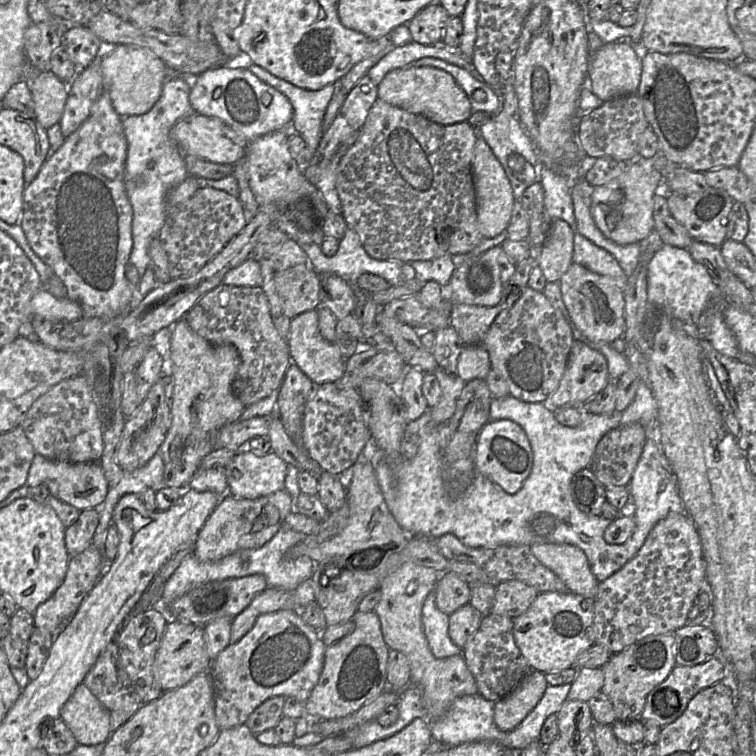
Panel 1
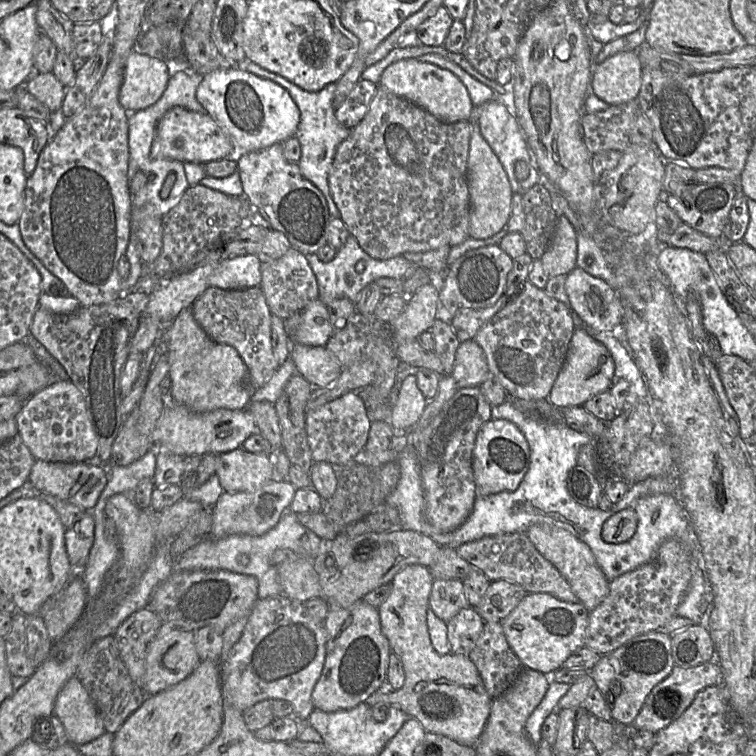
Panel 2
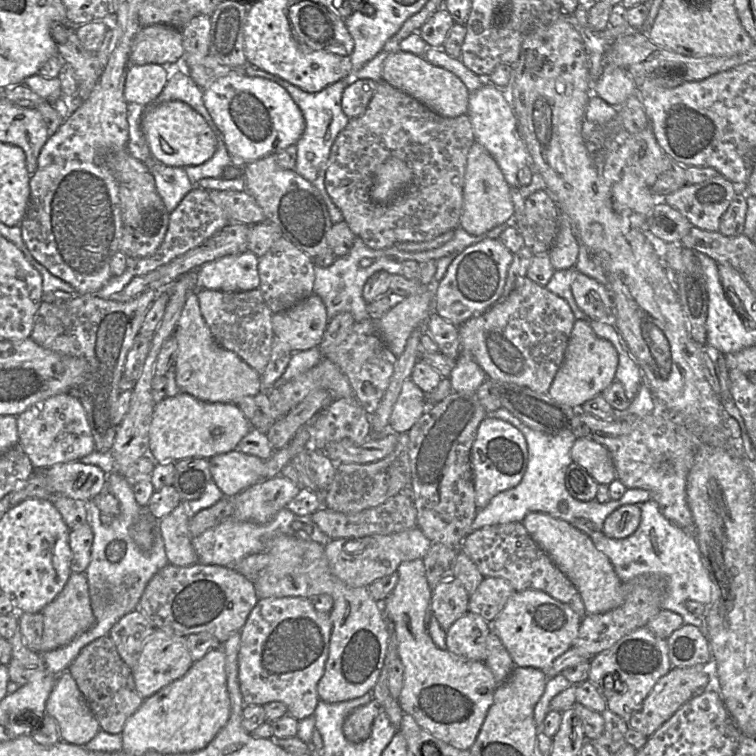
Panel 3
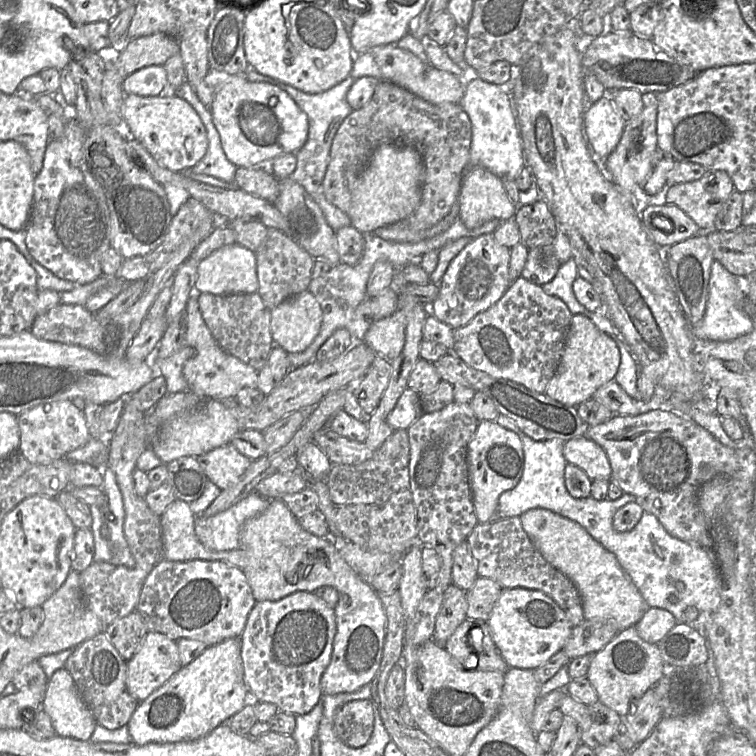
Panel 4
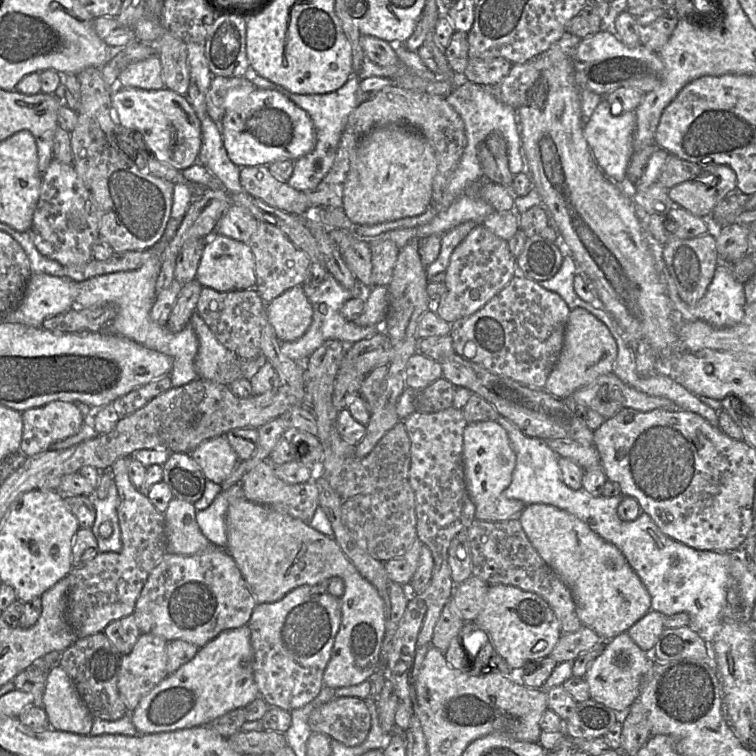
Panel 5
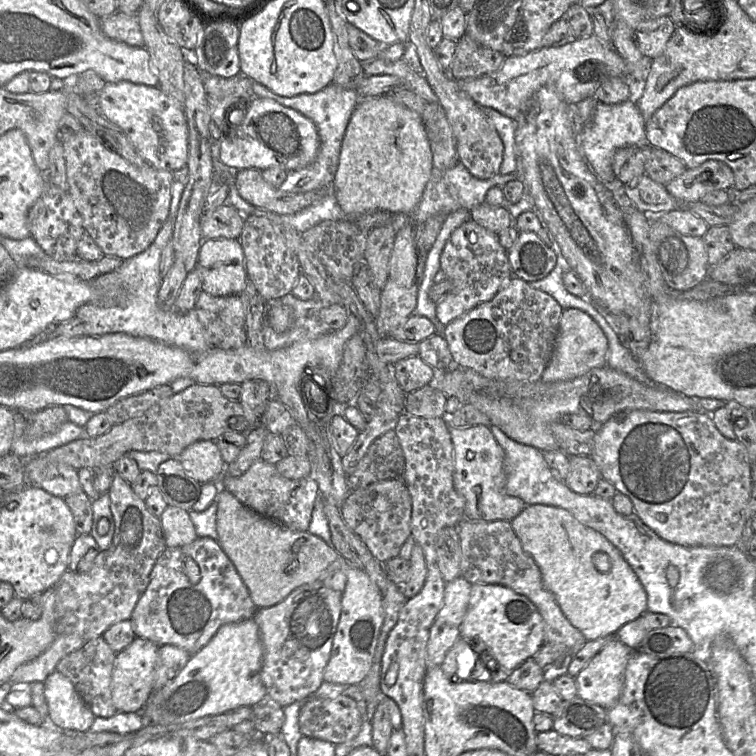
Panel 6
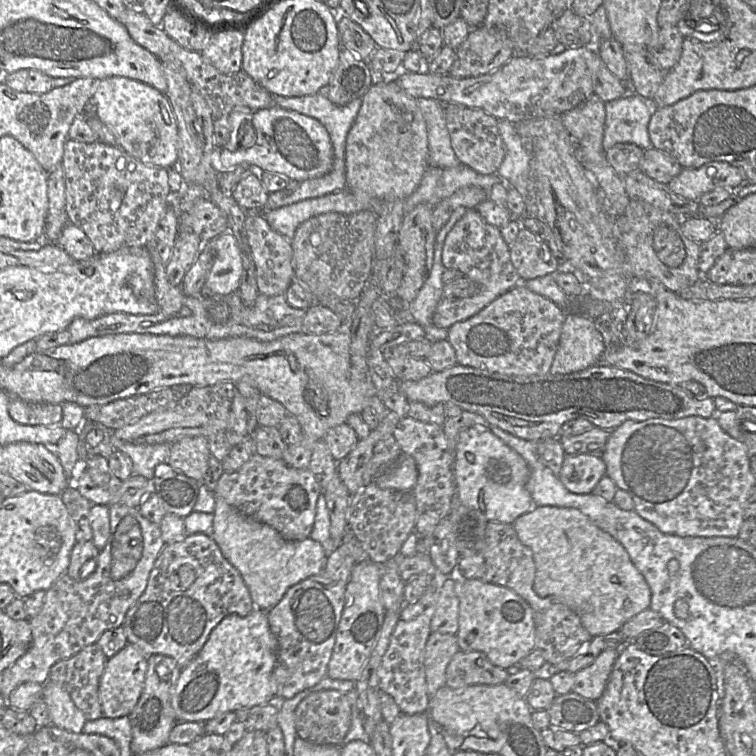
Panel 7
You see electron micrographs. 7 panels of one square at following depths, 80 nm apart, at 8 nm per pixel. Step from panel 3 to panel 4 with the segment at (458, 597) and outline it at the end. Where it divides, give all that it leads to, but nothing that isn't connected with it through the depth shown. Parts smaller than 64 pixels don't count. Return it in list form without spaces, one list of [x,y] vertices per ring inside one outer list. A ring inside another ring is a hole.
[[[451,584],[444,592],[443,602],[435,621],[434,642],[445,649],[445,644],[456,628],[467,618],[466,591]]]

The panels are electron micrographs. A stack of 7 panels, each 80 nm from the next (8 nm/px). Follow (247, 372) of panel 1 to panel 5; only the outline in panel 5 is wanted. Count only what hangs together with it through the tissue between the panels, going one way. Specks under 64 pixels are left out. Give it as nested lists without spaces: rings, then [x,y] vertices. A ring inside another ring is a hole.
[[[202,288],[196,305],[196,312],[202,317],[217,340],[242,360],[254,360],[262,356],[260,338],[262,327],[268,324],[266,303],[256,289],[218,292]]]

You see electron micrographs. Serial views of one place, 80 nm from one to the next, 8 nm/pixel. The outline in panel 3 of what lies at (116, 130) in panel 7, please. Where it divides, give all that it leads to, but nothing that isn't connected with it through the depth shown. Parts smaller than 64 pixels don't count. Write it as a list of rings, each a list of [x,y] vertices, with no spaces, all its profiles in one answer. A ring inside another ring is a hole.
[[[179,100],[150,105],[141,116],[140,126],[154,158],[167,166],[185,168],[200,165],[213,156],[218,144],[217,133],[197,111]]]

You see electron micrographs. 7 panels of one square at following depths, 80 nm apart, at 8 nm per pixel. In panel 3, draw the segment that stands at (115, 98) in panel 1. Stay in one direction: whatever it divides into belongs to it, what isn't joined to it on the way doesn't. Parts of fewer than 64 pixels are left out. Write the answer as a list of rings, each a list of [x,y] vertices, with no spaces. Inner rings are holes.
[[[130,64],[124,85],[124,98],[134,109],[154,104],[169,79],[167,69],[159,64]]]

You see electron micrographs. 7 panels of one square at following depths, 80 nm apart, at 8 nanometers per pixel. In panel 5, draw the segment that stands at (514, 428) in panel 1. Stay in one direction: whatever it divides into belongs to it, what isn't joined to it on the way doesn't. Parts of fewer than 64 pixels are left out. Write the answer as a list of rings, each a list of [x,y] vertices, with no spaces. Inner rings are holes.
[[[480,421],[480,422],[474,422],[474,423],[469,423],[464,430],[463,433],[463,467],[464,467],[464,478],[465,478],[465,484],[467,491],[469,493],[469,496],[475,506],[475,519],[476,520],[481,520],[481,521],[502,521],[502,520],[507,520],[513,517],[518,517],[521,511],[524,509],[525,504],[516,499],[509,499],[506,498],[503,495],[503,491],[510,485],[511,480],[512,480],[512,474],[513,470],[515,468],[516,464],[516,456],[513,451],[513,448],[511,446],[508,434],[506,430],[497,422],[497,421]]]

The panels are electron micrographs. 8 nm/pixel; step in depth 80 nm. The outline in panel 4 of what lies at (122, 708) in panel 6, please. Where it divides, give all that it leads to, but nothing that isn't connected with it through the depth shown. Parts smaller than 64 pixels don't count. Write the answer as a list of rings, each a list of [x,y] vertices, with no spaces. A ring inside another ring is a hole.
[[[149,631],[136,653],[127,661],[127,689],[141,702],[182,667],[176,640]]]

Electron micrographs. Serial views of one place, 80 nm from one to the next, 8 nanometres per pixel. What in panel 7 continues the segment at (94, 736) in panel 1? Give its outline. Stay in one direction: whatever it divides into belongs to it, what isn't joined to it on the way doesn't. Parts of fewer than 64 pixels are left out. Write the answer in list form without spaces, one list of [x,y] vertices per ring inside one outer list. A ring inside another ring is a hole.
[[[48,680],[43,684],[43,700],[54,726],[73,733],[82,732],[87,719],[64,688]]]

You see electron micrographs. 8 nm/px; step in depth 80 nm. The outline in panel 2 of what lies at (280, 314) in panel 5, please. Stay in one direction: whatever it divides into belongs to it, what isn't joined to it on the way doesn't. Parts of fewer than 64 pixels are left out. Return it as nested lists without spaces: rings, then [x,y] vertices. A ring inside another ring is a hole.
[[[316,299],[301,312],[299,323],[290,333],[291,339],[307,346],[324,346],[333,335],[328,309],[321,299]]]

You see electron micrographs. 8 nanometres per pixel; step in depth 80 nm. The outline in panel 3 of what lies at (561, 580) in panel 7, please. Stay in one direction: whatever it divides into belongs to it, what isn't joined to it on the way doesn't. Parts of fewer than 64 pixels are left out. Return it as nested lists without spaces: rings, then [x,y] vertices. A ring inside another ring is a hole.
[[[543,512],[528,513],[522,524],[533,541],[577,588],[586,615],[608,612],[624,602],[627,585],[619,579],[609,558],[595,547],[587,534]]]

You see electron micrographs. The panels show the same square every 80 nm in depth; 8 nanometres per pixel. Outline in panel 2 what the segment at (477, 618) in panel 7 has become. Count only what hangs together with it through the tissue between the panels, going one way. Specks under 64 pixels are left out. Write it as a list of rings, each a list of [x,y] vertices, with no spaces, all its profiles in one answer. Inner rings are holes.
[[[527,593],[519,604],[501,621],[506,640],[524,669],[539,671],[547,676],[562,668],[566,659],[585,646],[590,612],[581,602],[564,602],[549,593]]]

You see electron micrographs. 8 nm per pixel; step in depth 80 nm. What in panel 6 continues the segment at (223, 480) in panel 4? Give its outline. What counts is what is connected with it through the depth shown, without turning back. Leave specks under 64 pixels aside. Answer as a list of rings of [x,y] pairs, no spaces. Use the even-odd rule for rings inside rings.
[[[214,440],[189,445],[177,457],[186,473],[199,483],[213,482],[225,471],[225,462]]]

